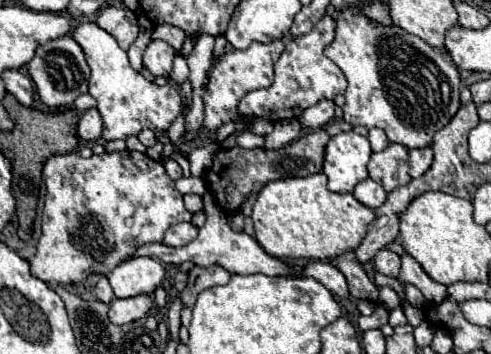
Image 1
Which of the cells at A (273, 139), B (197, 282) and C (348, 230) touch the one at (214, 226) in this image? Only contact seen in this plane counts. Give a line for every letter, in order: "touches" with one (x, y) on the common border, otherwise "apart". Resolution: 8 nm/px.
A: apart
B: touches (215, 264)
C: touches (265, 250)

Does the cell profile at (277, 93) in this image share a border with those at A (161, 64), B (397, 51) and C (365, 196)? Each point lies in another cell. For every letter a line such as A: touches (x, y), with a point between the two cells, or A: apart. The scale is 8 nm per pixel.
A: apart
B: touches (333, 61)
C: apart

